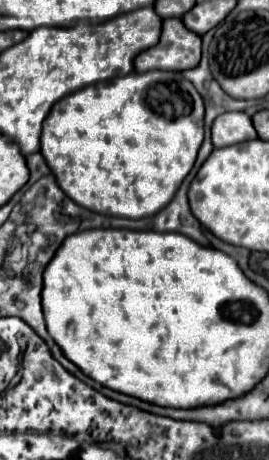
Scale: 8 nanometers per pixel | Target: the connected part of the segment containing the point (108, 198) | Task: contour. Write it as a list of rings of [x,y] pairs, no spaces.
[[[151,70],[151,72],[143,72],[143,74],[127,74],[123,78],[115,78],[109,82],[97,82],[91,84],[87,88],[81,88],[69,96],[65,96],[63,100],[59,100],[49,116],[43,122],[43,134],[41,134],[41,154],[45,156],[51,172],[55,174],[57,182],[61,184],[61,190],[77,204],[81,204],[83,208],[89,208],[93,212],[101,212],[101,214],[109,214],[109,216],[121,216],[121,218],[145,218],[145,216],[153,216],[157,214],[161,208],[165,208],[175,192],[179,190],[181,182],[185,180],[185,176],[191,172],[195,160],[197,160],[197,152],[201,148],[203,142],[203,116],[205,116],[205,106],[203,106],[203,98],[201,94],[193,88],[193,84],[189,80],[185,80],[181,76],[181,72],[163,72],[163,70]]]

